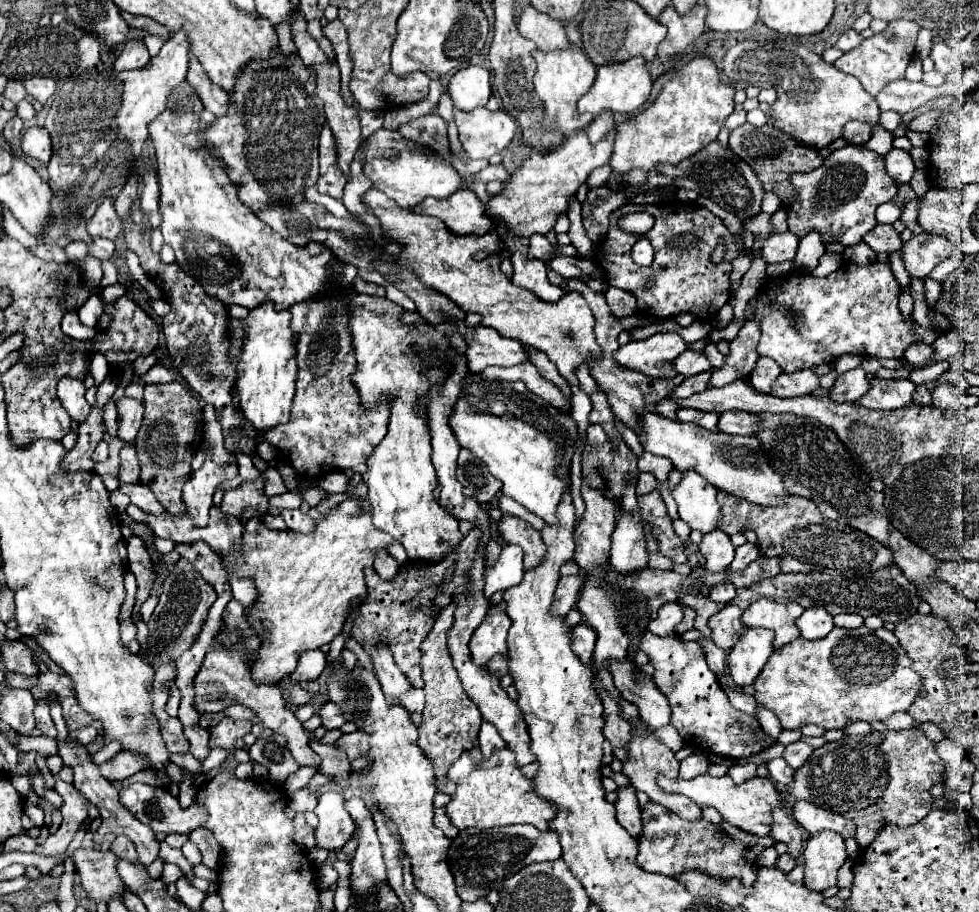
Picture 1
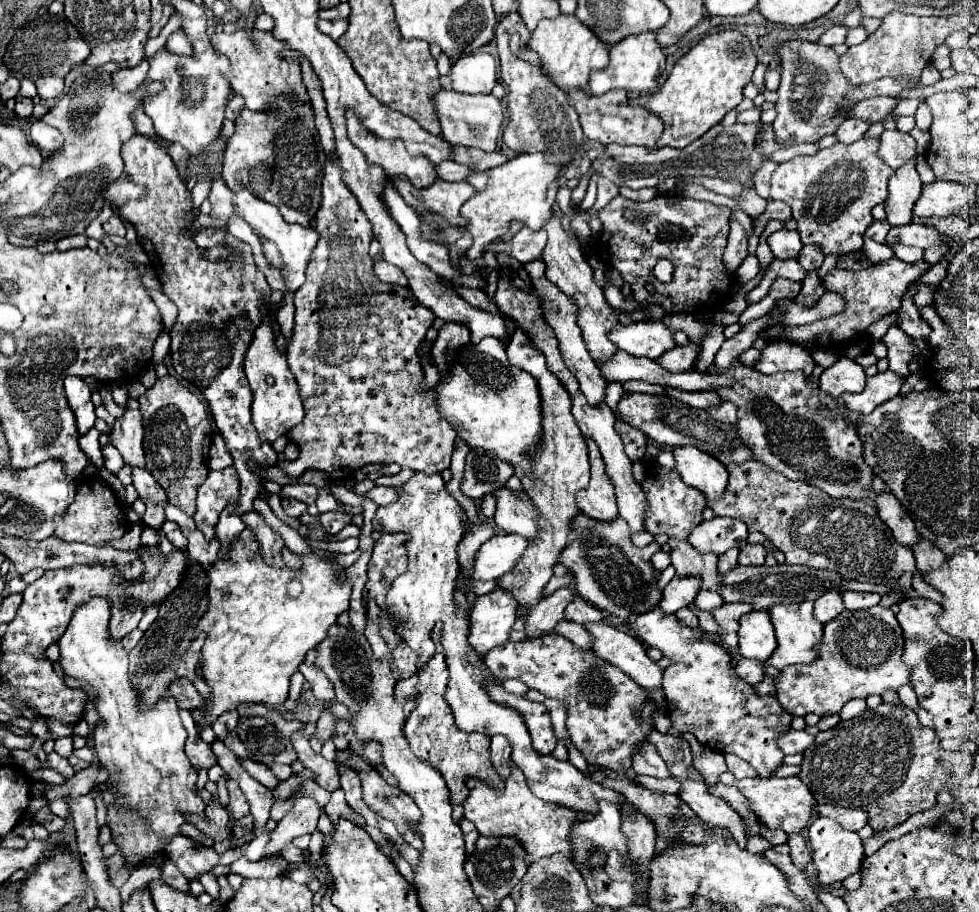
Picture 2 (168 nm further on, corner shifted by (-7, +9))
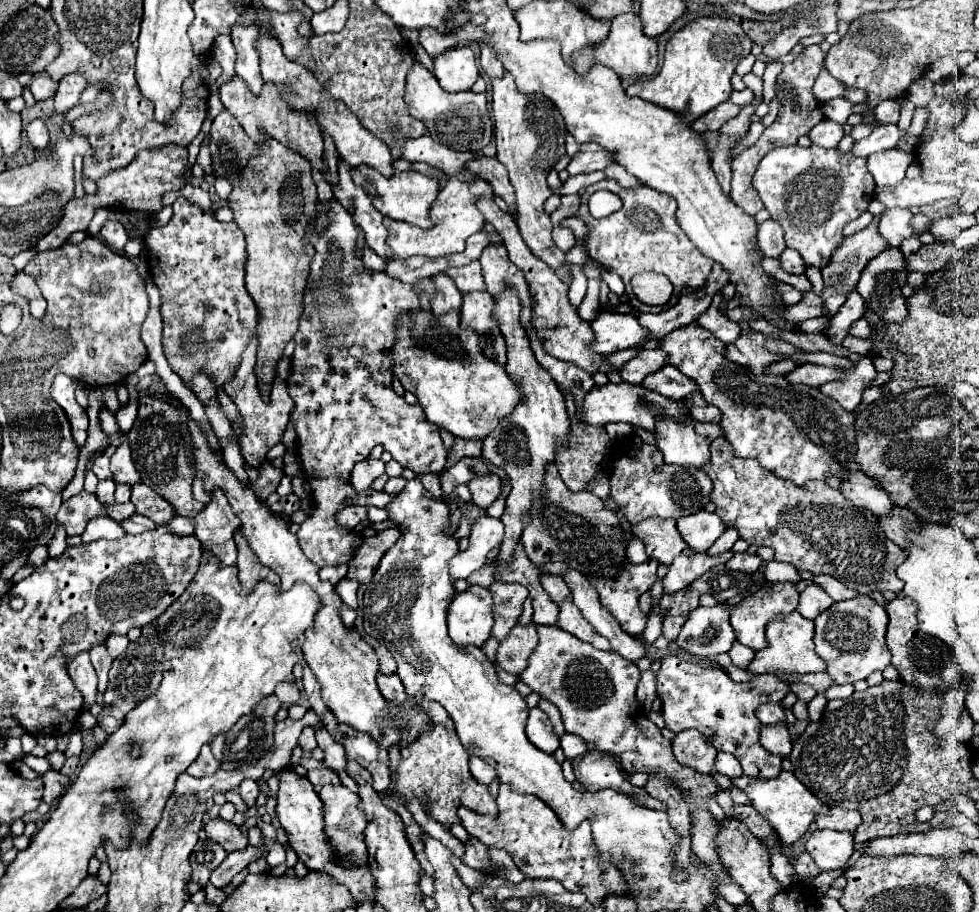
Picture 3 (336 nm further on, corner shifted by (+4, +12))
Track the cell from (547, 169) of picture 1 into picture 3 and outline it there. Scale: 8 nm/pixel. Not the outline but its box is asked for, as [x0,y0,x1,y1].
[385,176,483,260]

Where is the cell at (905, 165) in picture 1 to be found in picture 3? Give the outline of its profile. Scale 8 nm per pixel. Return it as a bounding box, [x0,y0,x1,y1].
[851,124,901,158]

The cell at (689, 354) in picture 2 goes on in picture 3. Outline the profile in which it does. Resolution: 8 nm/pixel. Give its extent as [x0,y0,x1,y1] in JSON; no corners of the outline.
[621,348,667,384]

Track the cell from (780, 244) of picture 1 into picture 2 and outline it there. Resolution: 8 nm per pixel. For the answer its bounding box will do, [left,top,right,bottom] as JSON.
[768,229,802,259]

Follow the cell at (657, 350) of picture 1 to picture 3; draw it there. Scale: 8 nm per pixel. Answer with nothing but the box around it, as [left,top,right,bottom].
[593,310,647,354]

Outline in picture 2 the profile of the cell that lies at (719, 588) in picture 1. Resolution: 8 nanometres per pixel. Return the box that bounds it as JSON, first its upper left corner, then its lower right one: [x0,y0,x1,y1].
[718,549,738,577]

